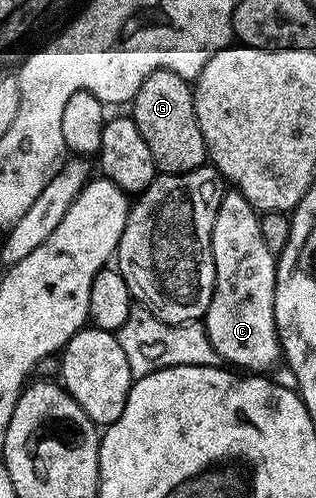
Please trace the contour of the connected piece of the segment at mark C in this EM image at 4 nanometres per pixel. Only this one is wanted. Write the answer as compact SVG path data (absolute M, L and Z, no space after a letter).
M234 188L225 192L222 204L218 204L218 216L214 216L212 251L216 269L216 291L210 296L210 304L202 319L206 336L210 344L214 344L214 352L218 352L221 363L244 372L271 371L282 358L280 337L274 320L277 255L272 254L270 248L266 248L266 240L262 240L260 214L249 204L246 196L242 196Z

